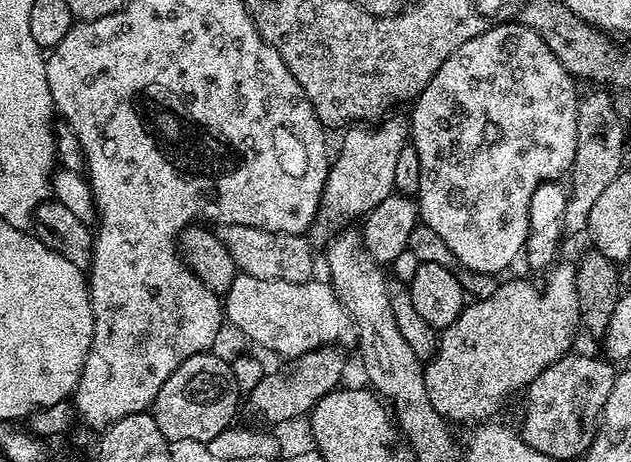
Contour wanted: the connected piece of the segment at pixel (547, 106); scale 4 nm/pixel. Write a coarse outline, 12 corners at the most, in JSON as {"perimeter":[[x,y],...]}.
{"perimeter":[[527,25],[411,106],[418,217],[468,273],[525,252],[577,82]]}

